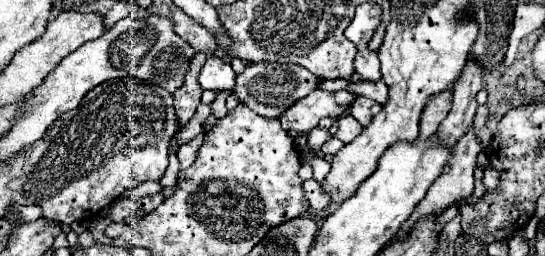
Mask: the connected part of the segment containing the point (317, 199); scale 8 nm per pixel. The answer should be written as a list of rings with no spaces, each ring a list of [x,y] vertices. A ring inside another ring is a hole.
[[[310,178],[310,182],[304,184],[304,192],[306,192],[306,200],[310,202],[310,208],[320,212],[330,204],[330,194],[324,192],[322,184],[316,182],[314,178]]]

